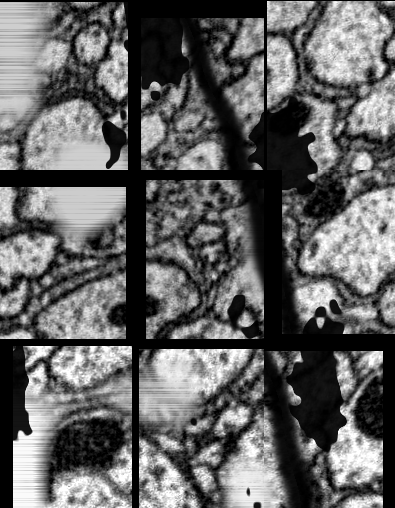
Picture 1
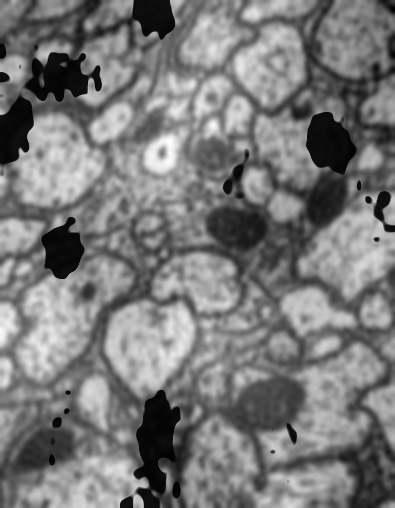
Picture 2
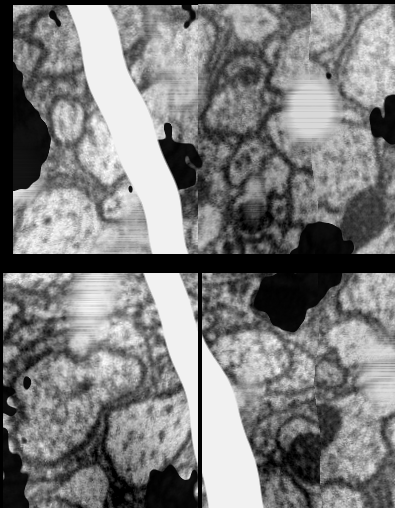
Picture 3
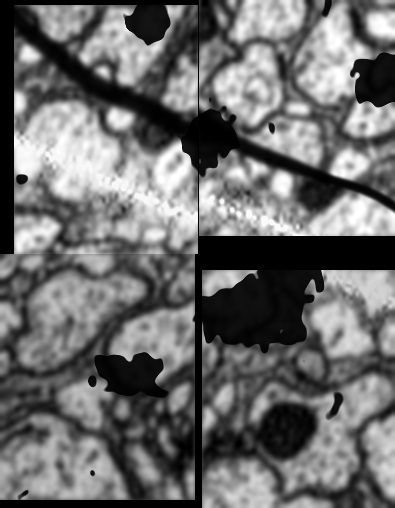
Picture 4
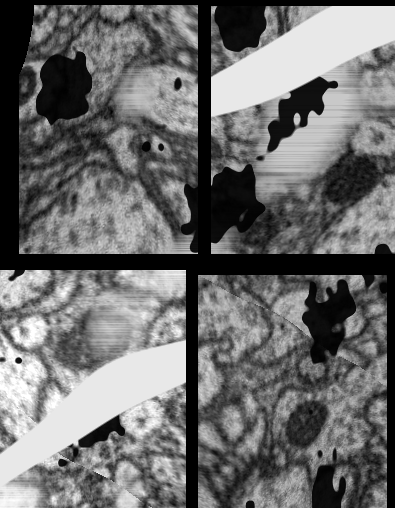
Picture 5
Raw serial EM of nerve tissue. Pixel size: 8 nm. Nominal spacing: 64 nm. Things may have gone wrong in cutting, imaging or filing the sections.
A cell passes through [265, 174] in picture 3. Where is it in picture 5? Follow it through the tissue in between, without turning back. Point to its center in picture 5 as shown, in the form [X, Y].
[246, 121]

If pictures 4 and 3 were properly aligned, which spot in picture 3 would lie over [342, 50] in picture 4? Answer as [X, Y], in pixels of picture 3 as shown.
[390, 49]

